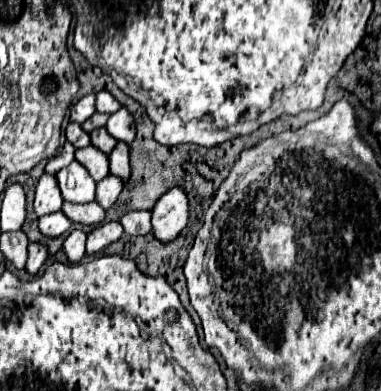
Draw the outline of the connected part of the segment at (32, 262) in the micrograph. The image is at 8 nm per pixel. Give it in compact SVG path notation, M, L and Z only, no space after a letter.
M32 242L28 246L28 262L26 262L26 270L30 274L36 274L48 260L48 246L40 244L40 242Z

